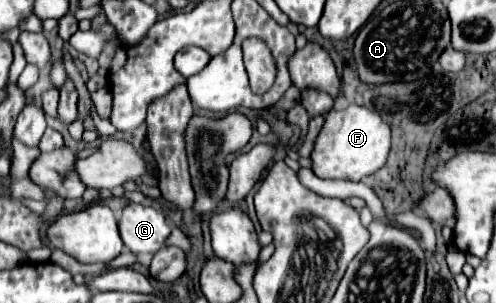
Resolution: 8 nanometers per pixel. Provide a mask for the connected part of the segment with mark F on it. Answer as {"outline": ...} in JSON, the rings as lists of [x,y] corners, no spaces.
{"outline":[[[350,104],[346,110],[330,110],[326,114],[324,128],[312,152],[314,162],[312,170],[320,178],[358,182],[386,164],[388,150],[390,150],[390,126],[380,118],[378,112]]]}

